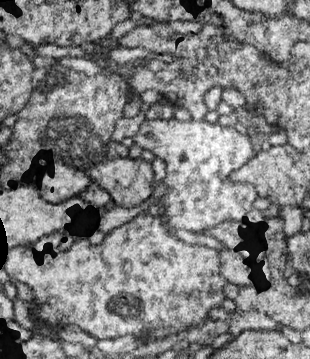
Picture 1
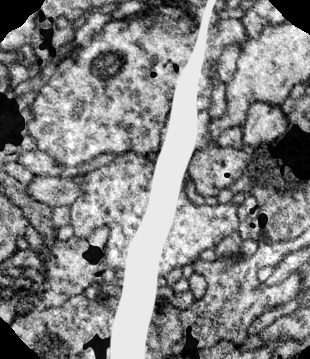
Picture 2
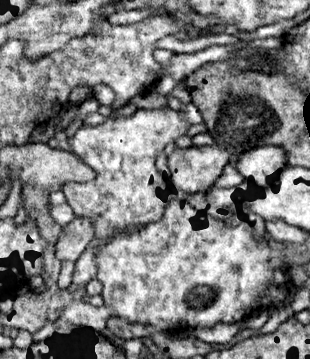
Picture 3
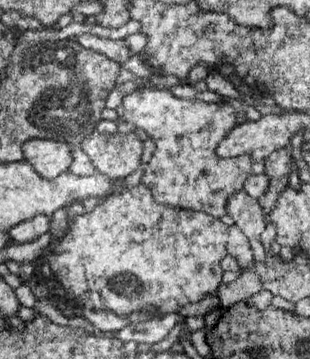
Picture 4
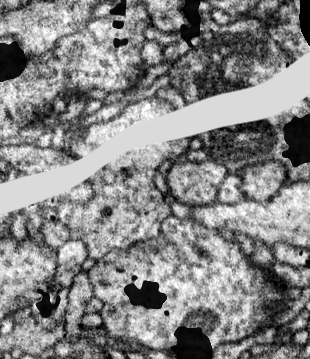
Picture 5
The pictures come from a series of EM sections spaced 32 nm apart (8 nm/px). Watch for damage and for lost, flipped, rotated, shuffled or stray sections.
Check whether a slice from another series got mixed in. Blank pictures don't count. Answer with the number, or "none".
none

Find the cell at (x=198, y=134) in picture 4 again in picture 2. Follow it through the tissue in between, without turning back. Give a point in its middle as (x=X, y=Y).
(x=125, y=192)

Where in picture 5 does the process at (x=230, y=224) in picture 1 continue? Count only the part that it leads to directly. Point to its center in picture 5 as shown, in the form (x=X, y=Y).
(x=71, y=257)

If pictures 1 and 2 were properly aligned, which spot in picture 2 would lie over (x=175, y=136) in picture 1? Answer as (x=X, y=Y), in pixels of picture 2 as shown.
(x=202, y=233)

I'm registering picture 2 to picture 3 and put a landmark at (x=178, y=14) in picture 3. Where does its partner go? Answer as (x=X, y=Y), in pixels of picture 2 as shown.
(x=303, y=290)

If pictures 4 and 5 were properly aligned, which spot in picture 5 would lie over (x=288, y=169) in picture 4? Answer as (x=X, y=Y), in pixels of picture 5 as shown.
(x=24, y=224)

